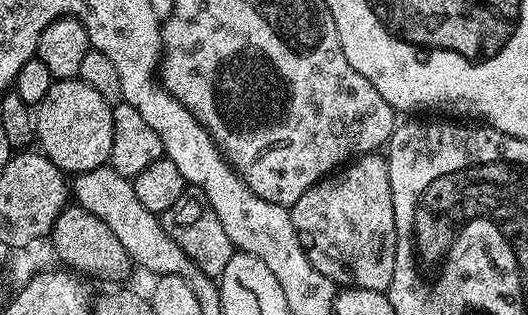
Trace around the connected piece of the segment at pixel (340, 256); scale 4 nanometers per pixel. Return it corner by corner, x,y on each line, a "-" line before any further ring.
382,154
361,155
348,162
342,169
314,183
289,210
299,244
305,249
311,264
325,273
325,277
329,277
340,288
360,287
386,292
387,286
393,281
395,218
389,169

